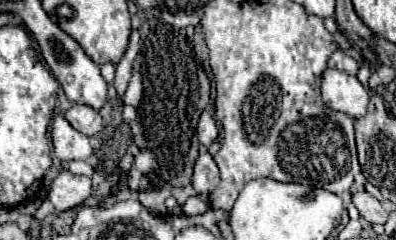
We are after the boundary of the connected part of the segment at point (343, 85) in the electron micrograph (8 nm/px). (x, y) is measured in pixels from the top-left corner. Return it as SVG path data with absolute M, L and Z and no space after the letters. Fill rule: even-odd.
M325 69L321 79L321 95L327 107L343 111L353 119L365 115L367 111L369 93L355 75L337 69Z

